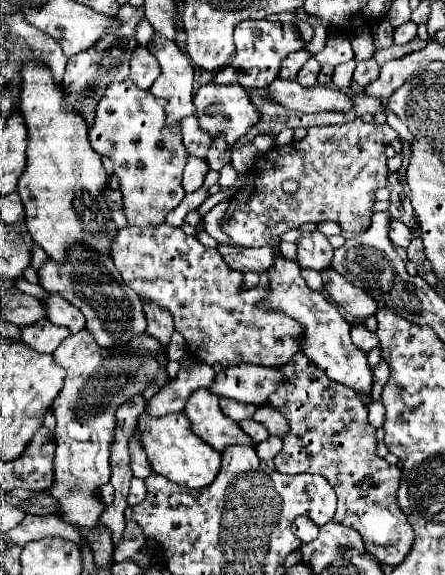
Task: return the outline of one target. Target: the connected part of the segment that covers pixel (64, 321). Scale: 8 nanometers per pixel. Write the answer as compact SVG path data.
M47 292L45 298L41 298L41 304L47 308L45 314L49 316L49 320L53 324L61 324L61 326L69 326L71 332L77 332L77 328L85 328L85 318L83 314L67 304L65 298L61 298L59 294L53 294L53 292Z

